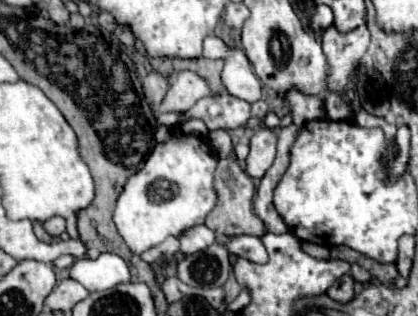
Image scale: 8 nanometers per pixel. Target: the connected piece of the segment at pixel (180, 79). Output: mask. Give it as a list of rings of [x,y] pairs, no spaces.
[[[180,71],[176,75],[176,83],[172,81],[164,101],[160,103],[160,111],[164,111],[164,113],[184,113],[198,99],[202,99],[206,95],[212,95],[212,91],[200,75],[196,75],[194,71]]]

